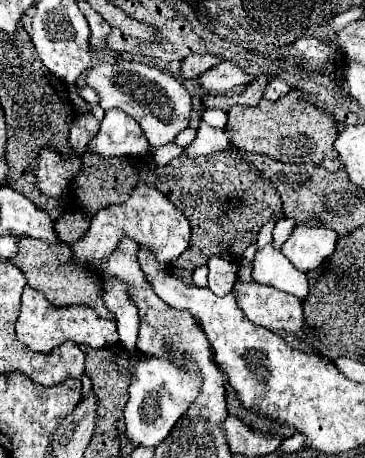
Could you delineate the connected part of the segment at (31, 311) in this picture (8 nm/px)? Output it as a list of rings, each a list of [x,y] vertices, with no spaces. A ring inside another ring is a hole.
[[[26,286],[22,292],[22,310],[16,320],[16,336],[32,352],[44,352],[44,354],[48,354],[50,350],[54,350],[56,346],[60,346],[68,340],[76,342],[76,344],[86,344],[92,348],[114,346],[119,341],[115,320],[104,320],[92,308],[86,308],[86,306],[54,308],[48,304],[48,300],[42,296],[42,292],[38,292],[30,286]]]

